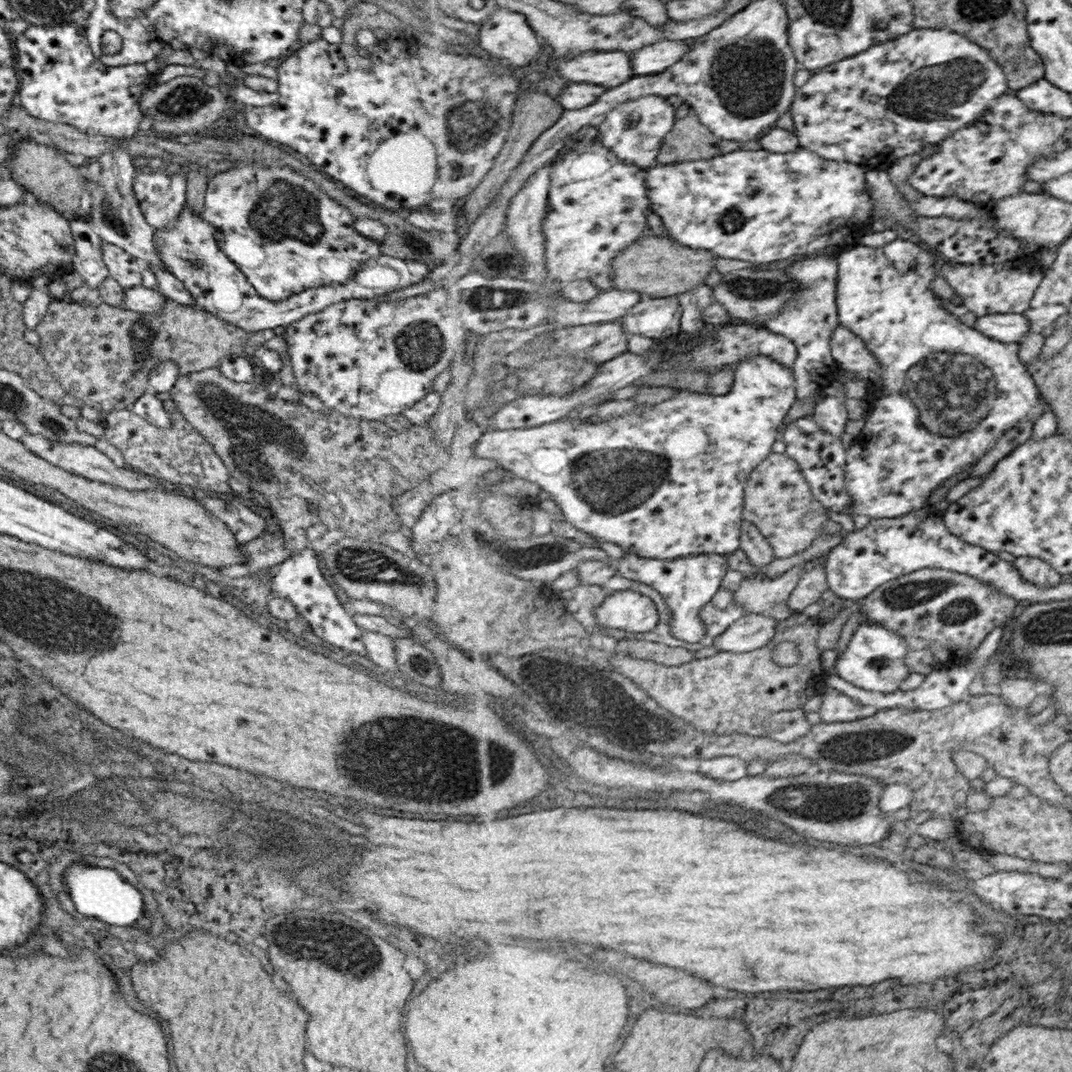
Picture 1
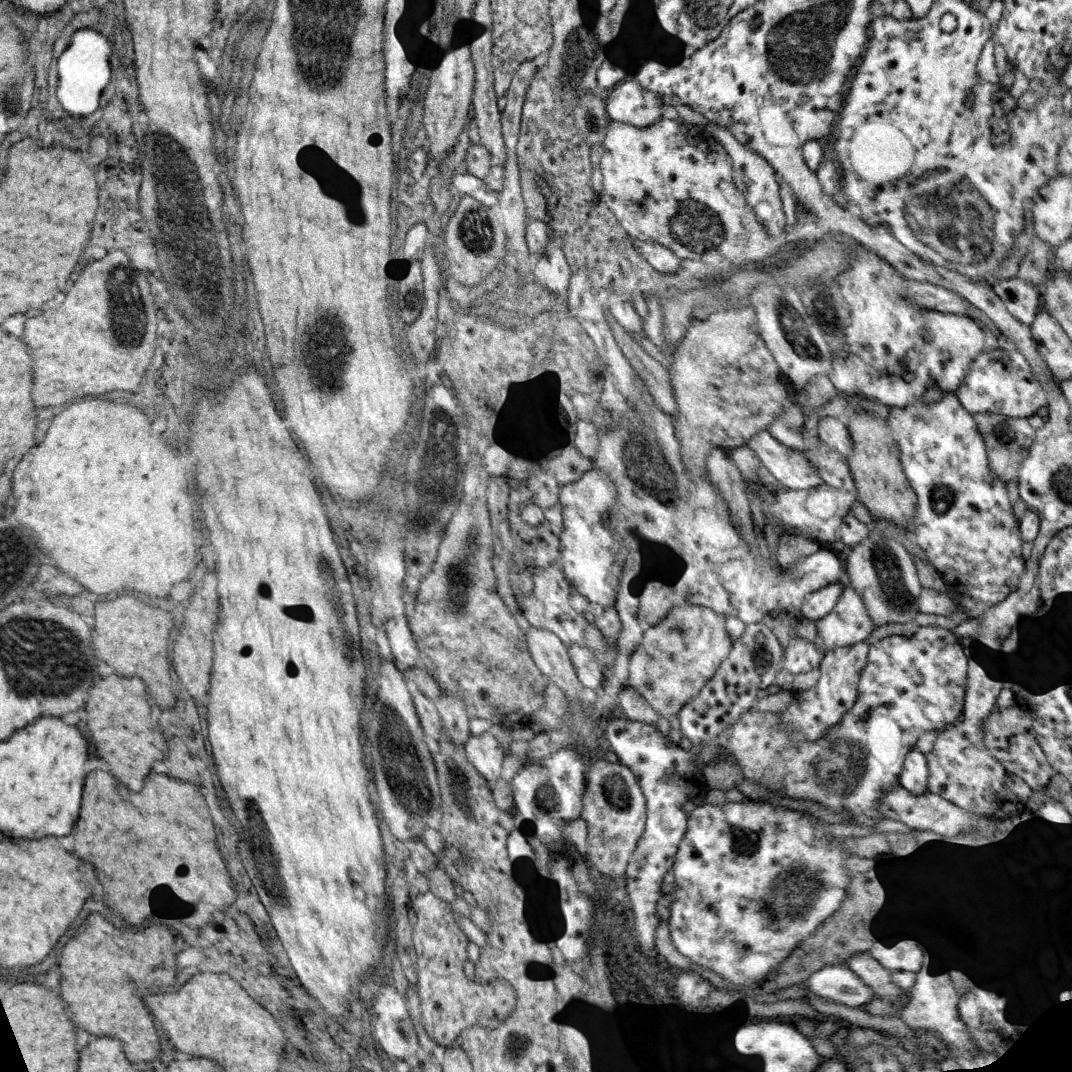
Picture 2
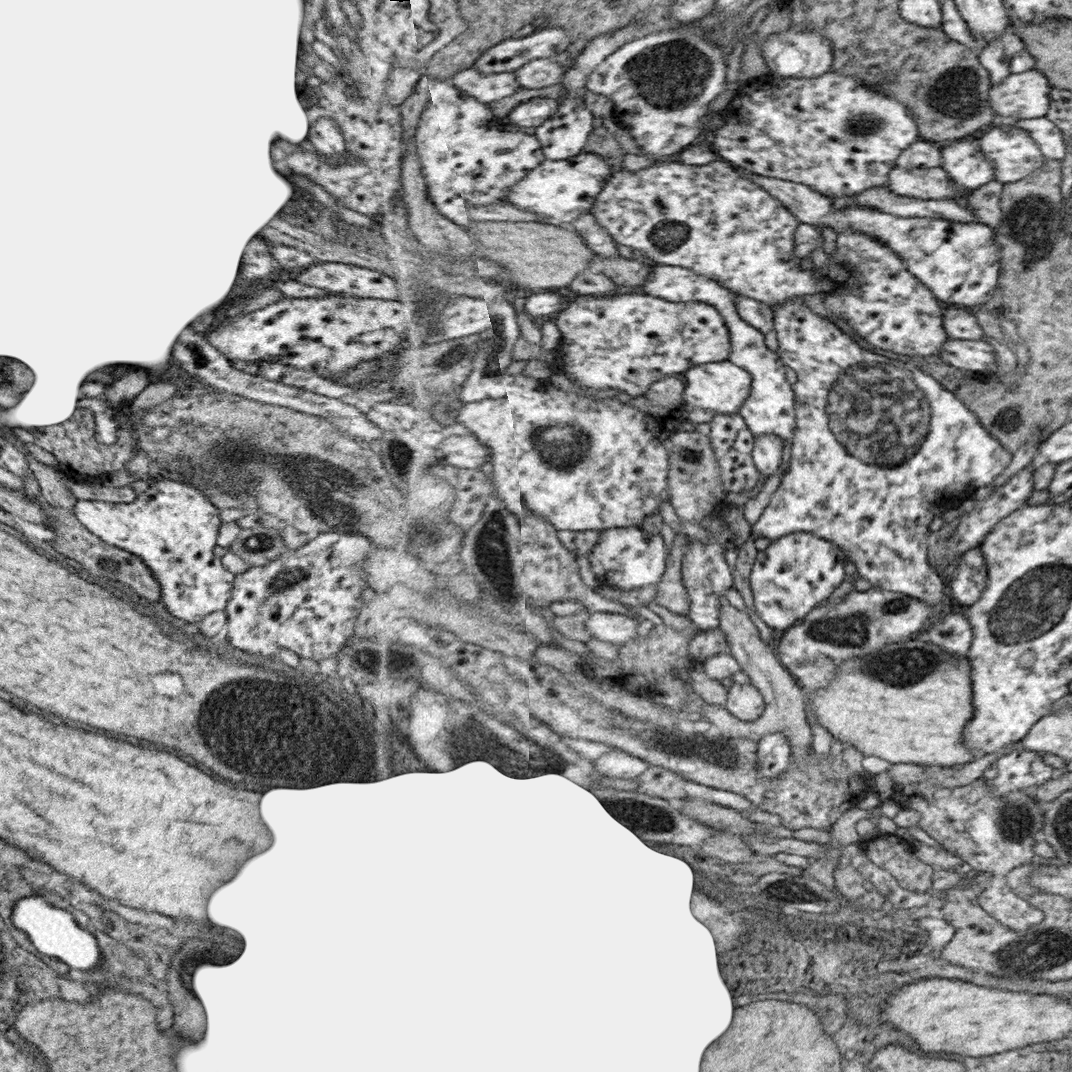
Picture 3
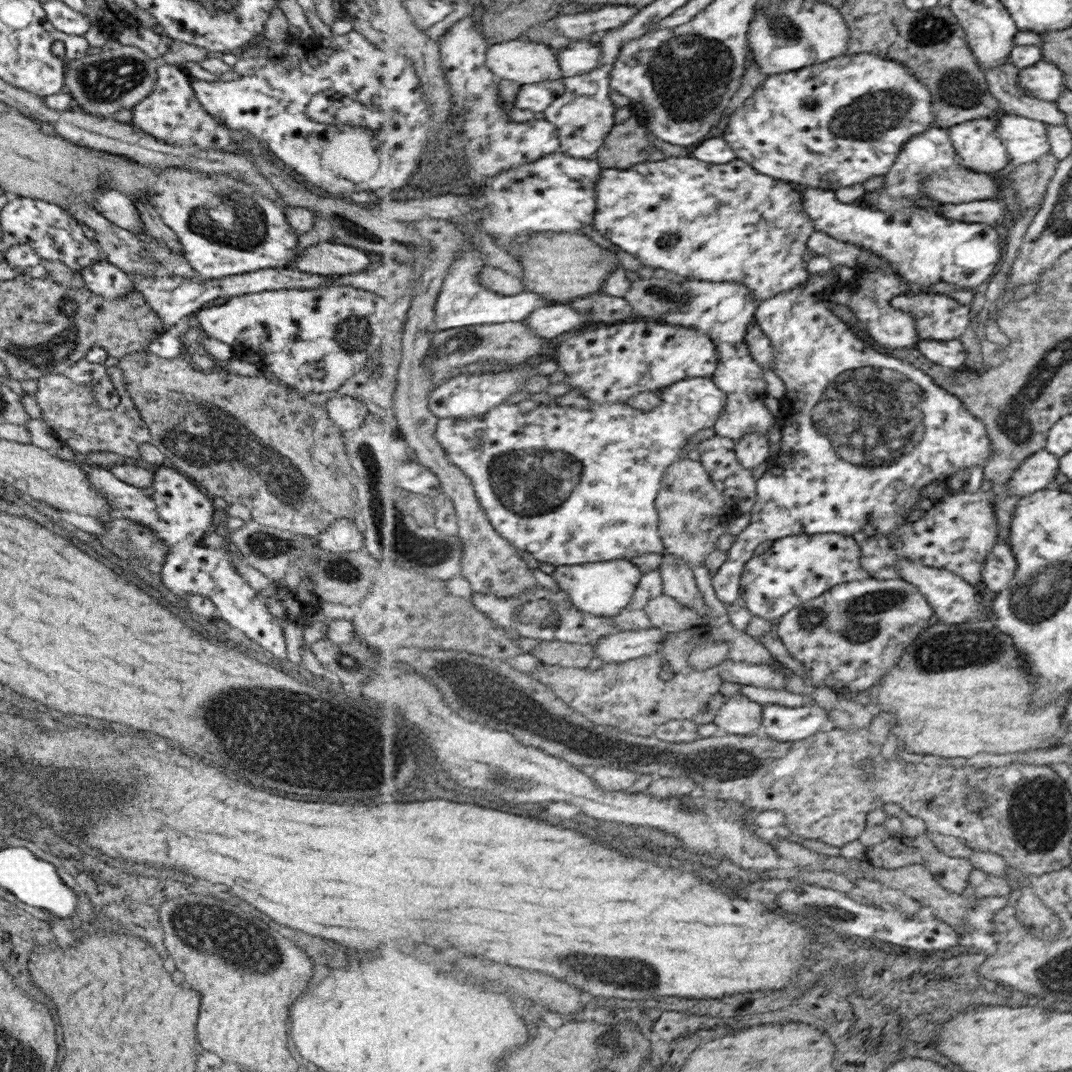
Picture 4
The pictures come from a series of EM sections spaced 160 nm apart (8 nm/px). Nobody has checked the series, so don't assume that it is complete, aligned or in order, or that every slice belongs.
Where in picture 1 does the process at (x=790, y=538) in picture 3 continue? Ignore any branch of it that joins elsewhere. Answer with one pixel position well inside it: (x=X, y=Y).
(x=888, y=548)

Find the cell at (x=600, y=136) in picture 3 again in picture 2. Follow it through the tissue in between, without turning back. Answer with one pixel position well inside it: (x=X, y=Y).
(x=1009, y=444)

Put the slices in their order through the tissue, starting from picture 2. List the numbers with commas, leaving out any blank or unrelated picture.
2, 1, 4, 3

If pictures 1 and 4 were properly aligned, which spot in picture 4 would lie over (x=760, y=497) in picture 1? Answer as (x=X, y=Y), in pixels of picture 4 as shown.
(x=681, y=505)

